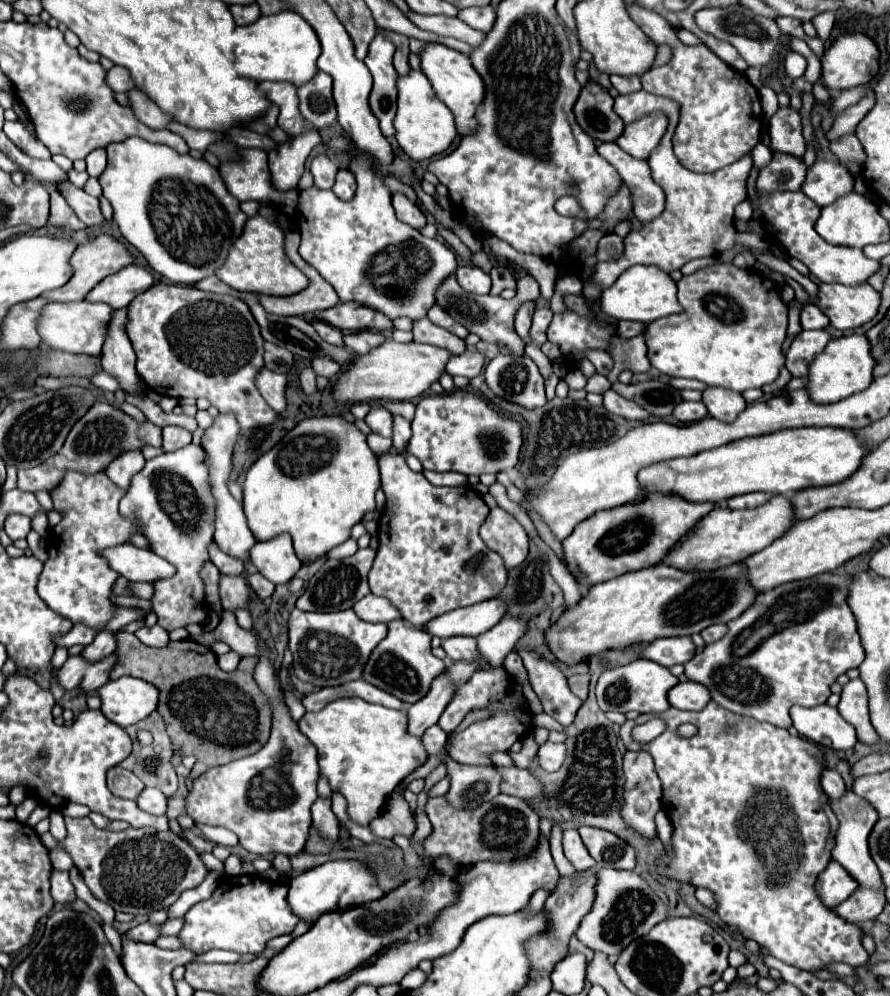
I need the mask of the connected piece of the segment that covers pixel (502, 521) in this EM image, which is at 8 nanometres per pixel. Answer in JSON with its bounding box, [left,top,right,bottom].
[481,506,527,568]

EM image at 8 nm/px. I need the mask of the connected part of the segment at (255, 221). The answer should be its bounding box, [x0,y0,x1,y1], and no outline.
[215,214,309,296]

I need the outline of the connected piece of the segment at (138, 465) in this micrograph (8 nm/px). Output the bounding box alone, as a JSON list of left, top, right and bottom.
[105,450,145,490]

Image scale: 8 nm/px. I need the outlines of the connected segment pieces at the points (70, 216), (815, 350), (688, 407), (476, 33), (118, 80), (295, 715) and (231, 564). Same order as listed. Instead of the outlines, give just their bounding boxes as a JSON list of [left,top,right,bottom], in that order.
[[49,192,85,230],[785,330,831,378],[673,402,707,422],[405,12,485,46],[107,66,137,92],[285,692,305,722],[209,544,245,576]]

